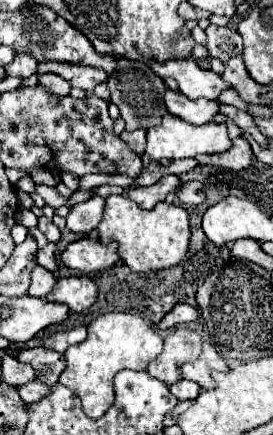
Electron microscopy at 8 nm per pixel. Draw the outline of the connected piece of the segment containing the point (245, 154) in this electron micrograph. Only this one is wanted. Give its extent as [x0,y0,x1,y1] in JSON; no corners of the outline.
[197,137,253,171]

